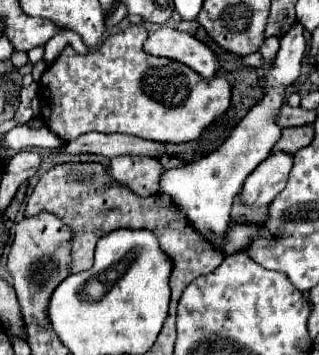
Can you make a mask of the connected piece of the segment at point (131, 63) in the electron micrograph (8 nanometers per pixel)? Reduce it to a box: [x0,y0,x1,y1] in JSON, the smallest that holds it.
[41,25,231,143]

